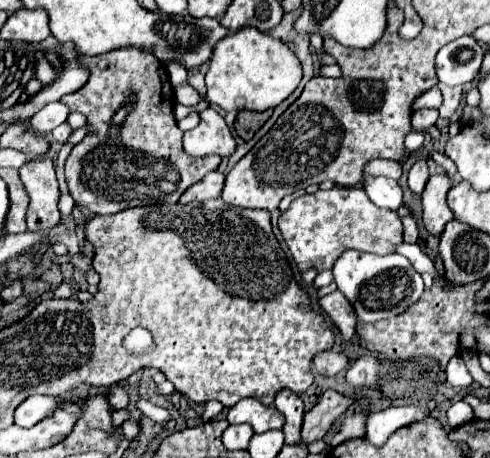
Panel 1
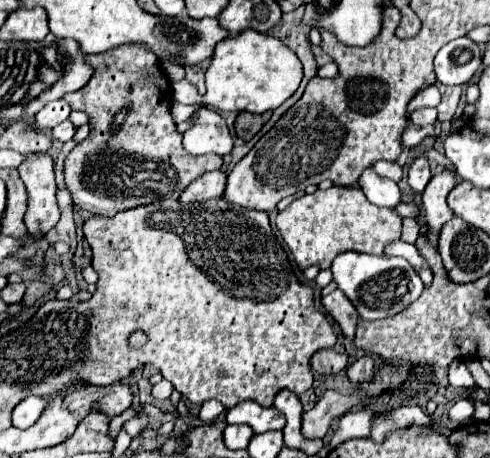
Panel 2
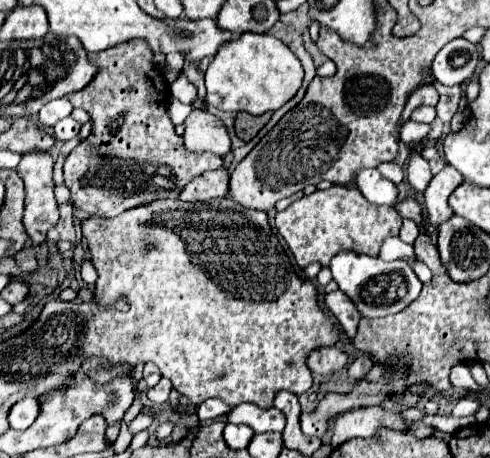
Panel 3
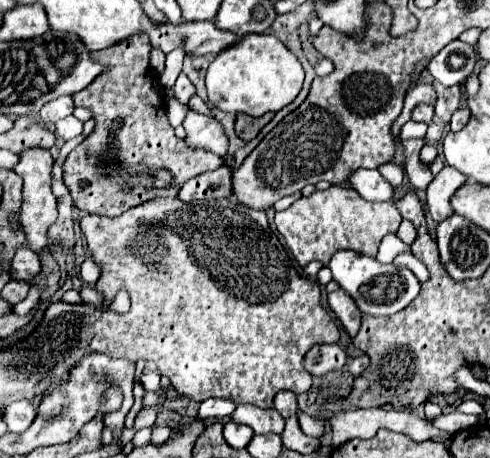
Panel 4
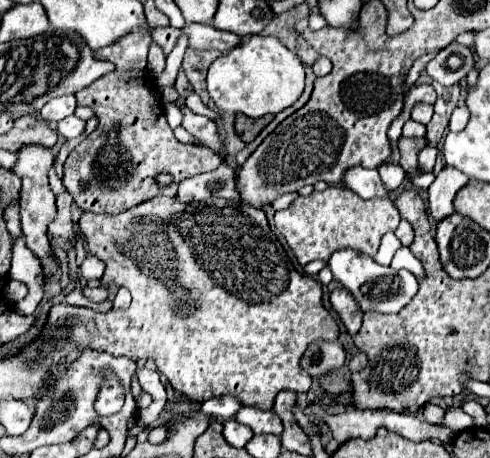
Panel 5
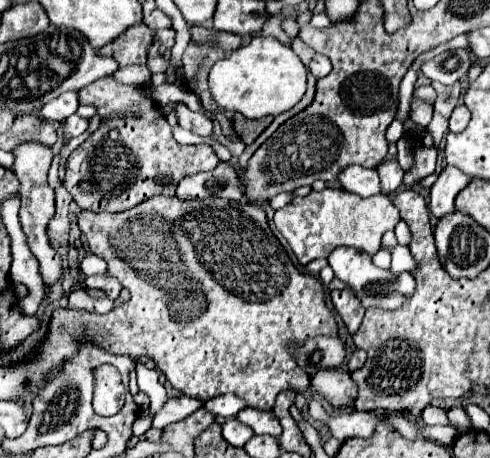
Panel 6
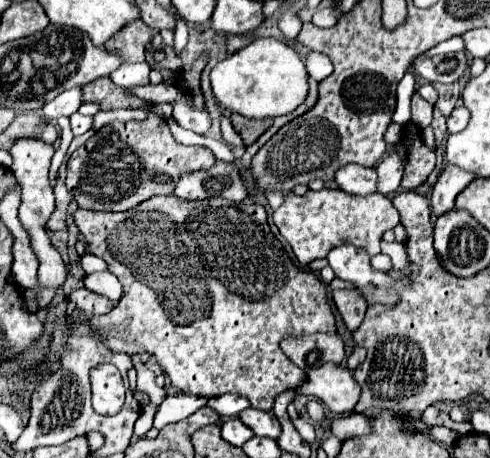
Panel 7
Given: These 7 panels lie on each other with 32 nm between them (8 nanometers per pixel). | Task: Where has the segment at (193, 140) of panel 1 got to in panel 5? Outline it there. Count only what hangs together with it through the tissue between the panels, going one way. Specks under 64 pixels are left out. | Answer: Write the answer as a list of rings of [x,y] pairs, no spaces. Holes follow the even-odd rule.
[[[182,108],[182,112],[184,112],[182,126],[198,140],[198,144],[214,150],[216,154],[222,154],[222,152],[224,152],[224,140],[222,140],[220,132],[218,132],[216,122],[214,122],[212,118],[194,114],[194,112],[188,110],[188,108]]]

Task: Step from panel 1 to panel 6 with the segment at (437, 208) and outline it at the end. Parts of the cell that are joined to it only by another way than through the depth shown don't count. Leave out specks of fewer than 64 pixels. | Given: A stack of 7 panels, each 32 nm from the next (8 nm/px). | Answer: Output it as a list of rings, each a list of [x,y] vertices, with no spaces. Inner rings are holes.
[[[446,166],[438,180],[430,188],[430,212],[434,218],[442,218],[454,212],[454,198],[456,194],[470,182],[468,174],[460,172],[454,166]]]

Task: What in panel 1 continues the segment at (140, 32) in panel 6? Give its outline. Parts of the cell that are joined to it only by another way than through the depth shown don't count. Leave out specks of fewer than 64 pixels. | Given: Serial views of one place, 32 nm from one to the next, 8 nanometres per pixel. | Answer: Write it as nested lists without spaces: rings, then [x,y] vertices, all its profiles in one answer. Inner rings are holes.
[[[120,48],[102,56],[80,56],[78,60],[90,70],[90,78],[84,88],[64,96],[62,100],[68,104],[70,112],[80,112],[88,120],[88,134],[72,148],[66,160],[66,182],[76,204],[88,208],[94,214],[116,214],[134,206],[160,204],[162,200],[176,204],[192,184],[200,182],[208,172],[218,168],[220,158],[194,160],[182,150],[182,130],[174,118],[172,84],[168,82],[164,64],[160,64],[154,56],[138,48]]]

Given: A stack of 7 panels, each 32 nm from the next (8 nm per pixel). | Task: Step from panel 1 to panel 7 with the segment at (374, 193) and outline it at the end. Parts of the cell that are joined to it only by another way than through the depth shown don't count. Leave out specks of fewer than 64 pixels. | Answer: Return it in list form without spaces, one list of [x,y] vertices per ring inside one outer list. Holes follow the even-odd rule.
[[[346,164],[336,172],[336,184],[350,194],[358,196],[368,196],[376,192],[378,176],[374,168],[366,168],[360,164]]]

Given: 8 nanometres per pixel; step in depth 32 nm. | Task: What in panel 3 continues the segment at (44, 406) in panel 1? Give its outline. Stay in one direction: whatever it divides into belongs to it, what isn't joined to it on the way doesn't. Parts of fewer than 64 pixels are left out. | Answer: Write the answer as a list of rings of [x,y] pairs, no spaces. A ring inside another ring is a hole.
[[[24,398],[18,404],[12,406],[10,410],[10,426],[14,430],[26,430],[28,426],[34,424],[36,416],[40,414],[40,400],[38,398]]]

